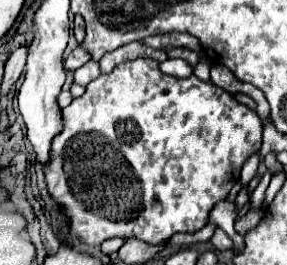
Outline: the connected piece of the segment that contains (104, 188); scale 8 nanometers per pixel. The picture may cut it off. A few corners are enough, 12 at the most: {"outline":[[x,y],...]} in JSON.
{"outline":[[152,58],[62,110],[48,192],[88,246],[208,224],[262,144]]}

